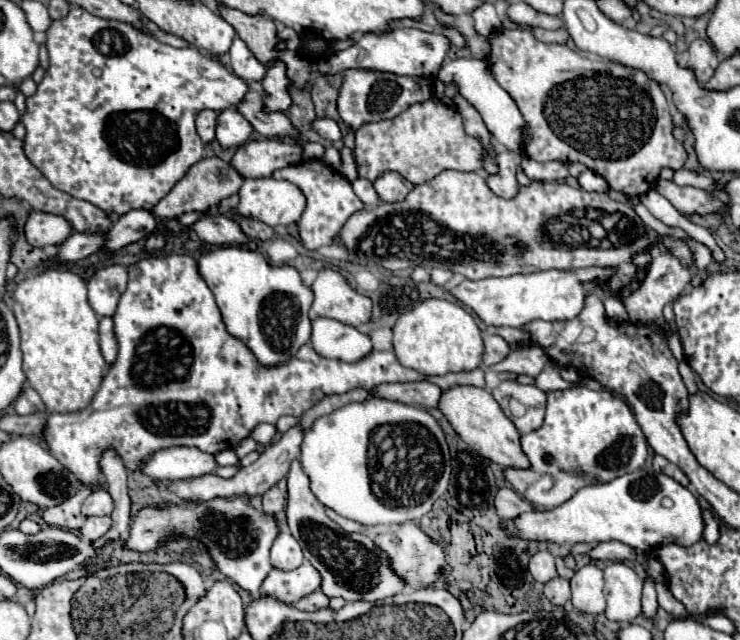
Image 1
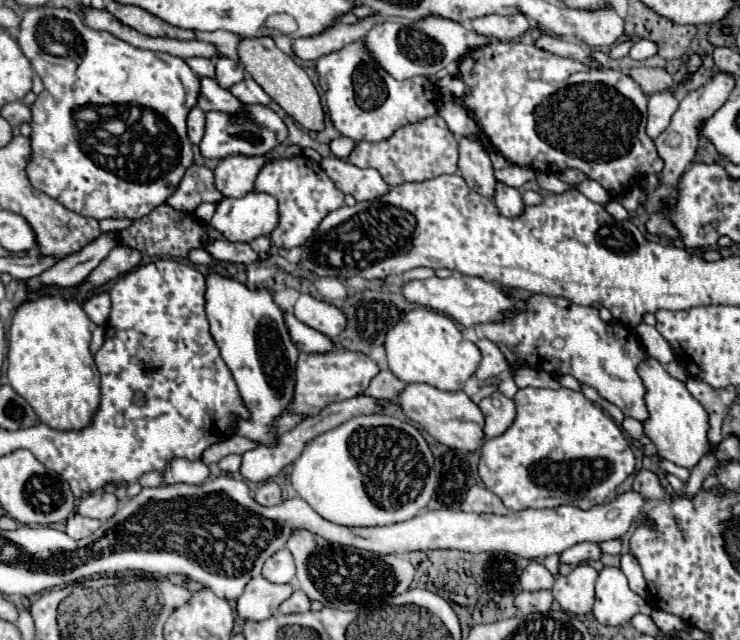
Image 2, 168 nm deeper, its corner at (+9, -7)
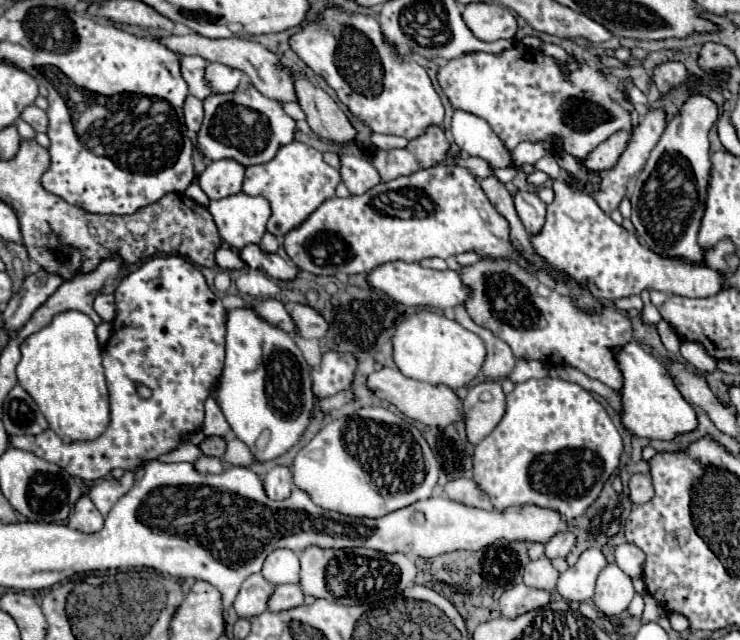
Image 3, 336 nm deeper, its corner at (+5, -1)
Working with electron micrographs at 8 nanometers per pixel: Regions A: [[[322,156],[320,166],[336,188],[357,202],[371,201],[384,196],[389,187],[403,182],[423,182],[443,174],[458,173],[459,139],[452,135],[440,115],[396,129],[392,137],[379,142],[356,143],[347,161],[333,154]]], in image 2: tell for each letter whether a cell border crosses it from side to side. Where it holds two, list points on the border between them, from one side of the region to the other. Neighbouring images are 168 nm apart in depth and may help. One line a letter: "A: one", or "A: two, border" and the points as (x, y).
A: two, border (347, 160), (358, 167), (373, 168), (388, 187)

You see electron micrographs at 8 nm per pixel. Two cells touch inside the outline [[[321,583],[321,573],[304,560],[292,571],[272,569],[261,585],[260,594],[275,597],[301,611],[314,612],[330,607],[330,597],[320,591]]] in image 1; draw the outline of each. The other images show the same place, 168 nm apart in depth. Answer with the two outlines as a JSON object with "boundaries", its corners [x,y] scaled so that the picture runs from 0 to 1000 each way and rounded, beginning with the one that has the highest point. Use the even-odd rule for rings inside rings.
{"boundaries":[[[[411,875],[405,886],[395,892],[368,889],[353,914],[351,928],[397,945],[408,933],[431,923],[434,911],[434,895],[418,877]]],[[[426,923],[419,927],[416,933],[408,933],[405,939],[397,944],[397,947],[412,956],[424,956],[432,952],[442,952],[446,947],[446,933],[442,933],[436,925]]]]}

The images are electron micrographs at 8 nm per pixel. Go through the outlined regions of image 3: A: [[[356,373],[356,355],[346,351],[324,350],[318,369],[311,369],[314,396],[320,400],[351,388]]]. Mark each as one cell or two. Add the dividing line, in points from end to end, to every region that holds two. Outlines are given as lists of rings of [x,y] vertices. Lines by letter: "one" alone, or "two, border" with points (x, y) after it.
A: one

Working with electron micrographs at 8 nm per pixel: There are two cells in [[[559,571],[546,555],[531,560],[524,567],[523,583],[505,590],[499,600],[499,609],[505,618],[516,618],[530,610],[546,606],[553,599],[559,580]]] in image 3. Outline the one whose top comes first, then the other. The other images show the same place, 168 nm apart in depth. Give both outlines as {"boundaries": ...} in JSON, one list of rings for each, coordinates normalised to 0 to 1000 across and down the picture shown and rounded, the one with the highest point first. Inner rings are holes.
{"boundaries":[[[[734,867],[724,875],[718,875],[708,886],[707,911],[719,919],[749,925],[755,906],[755,895],[746,883],[745,875]]],[[[708,911],[693,914],[682,922],[674,938],[674,952],[682,966],[697,966],[716,953],[738,947],[747,936],[747,925],[711,916]]]]}

